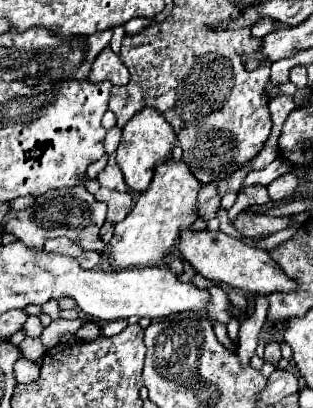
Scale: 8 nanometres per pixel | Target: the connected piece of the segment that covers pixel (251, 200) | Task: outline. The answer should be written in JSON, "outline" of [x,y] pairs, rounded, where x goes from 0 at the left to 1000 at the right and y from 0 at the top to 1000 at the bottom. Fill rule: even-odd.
{"outline":[[[802,456],[802,461],[776,461],[757,480],[757,495],[751,505],[738,510],[732,520],[732,537],[741,542],[770,515],[796,510],[796,505],[840,505],[840,500],[859,500],[866,485],[853,475],[853,461],[847,456]]]}

